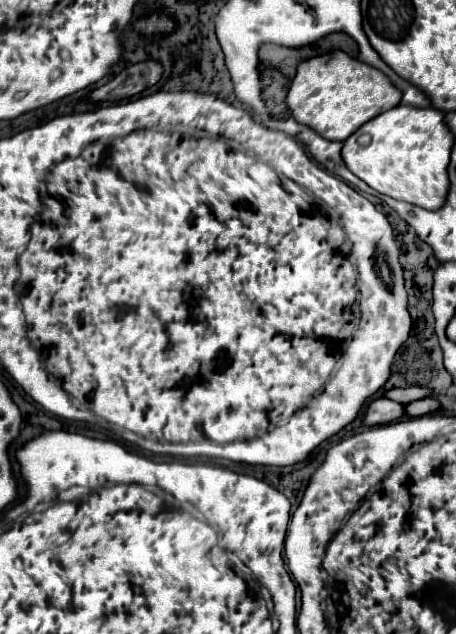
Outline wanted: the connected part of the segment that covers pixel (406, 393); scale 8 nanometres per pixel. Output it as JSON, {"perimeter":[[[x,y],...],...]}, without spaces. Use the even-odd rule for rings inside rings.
{"perimeter":[[[393,388],[393,390],[385,392],[385,398],[397,400],[399,404],[409,404],[409,402],[425,398],[429,394],[431,394],[431,390],[423,390],[423,388]]]}

